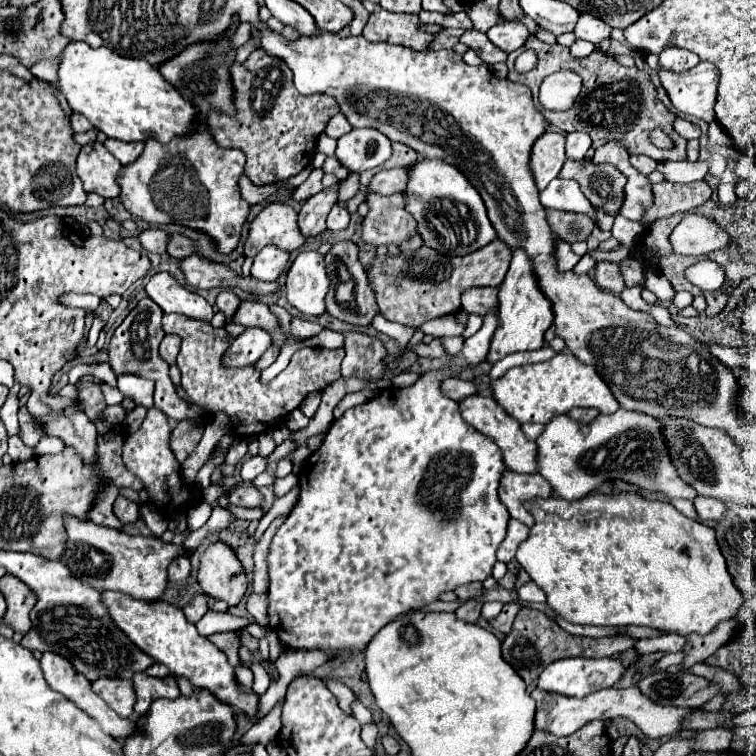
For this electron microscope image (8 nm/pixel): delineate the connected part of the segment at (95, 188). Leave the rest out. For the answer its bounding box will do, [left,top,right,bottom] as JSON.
[78,143,122,199]

